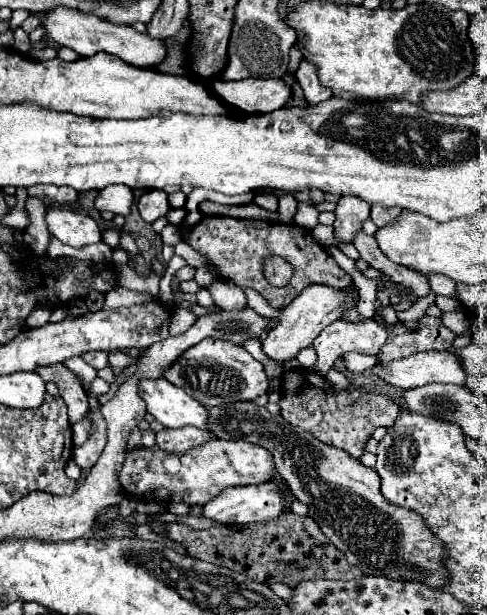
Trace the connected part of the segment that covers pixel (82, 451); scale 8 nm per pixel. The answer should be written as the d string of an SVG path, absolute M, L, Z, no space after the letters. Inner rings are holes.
M89 411L89 415L91 415L91 419L95 423L93 433L91 433L91 437L89 437L89 441L85 445L75 447L75 451L73 451L73 459L81 469L91 469L97 463L97 459L99 459L103 447L105 447L105 441L107 441L105 421L99 415L99 411Z

